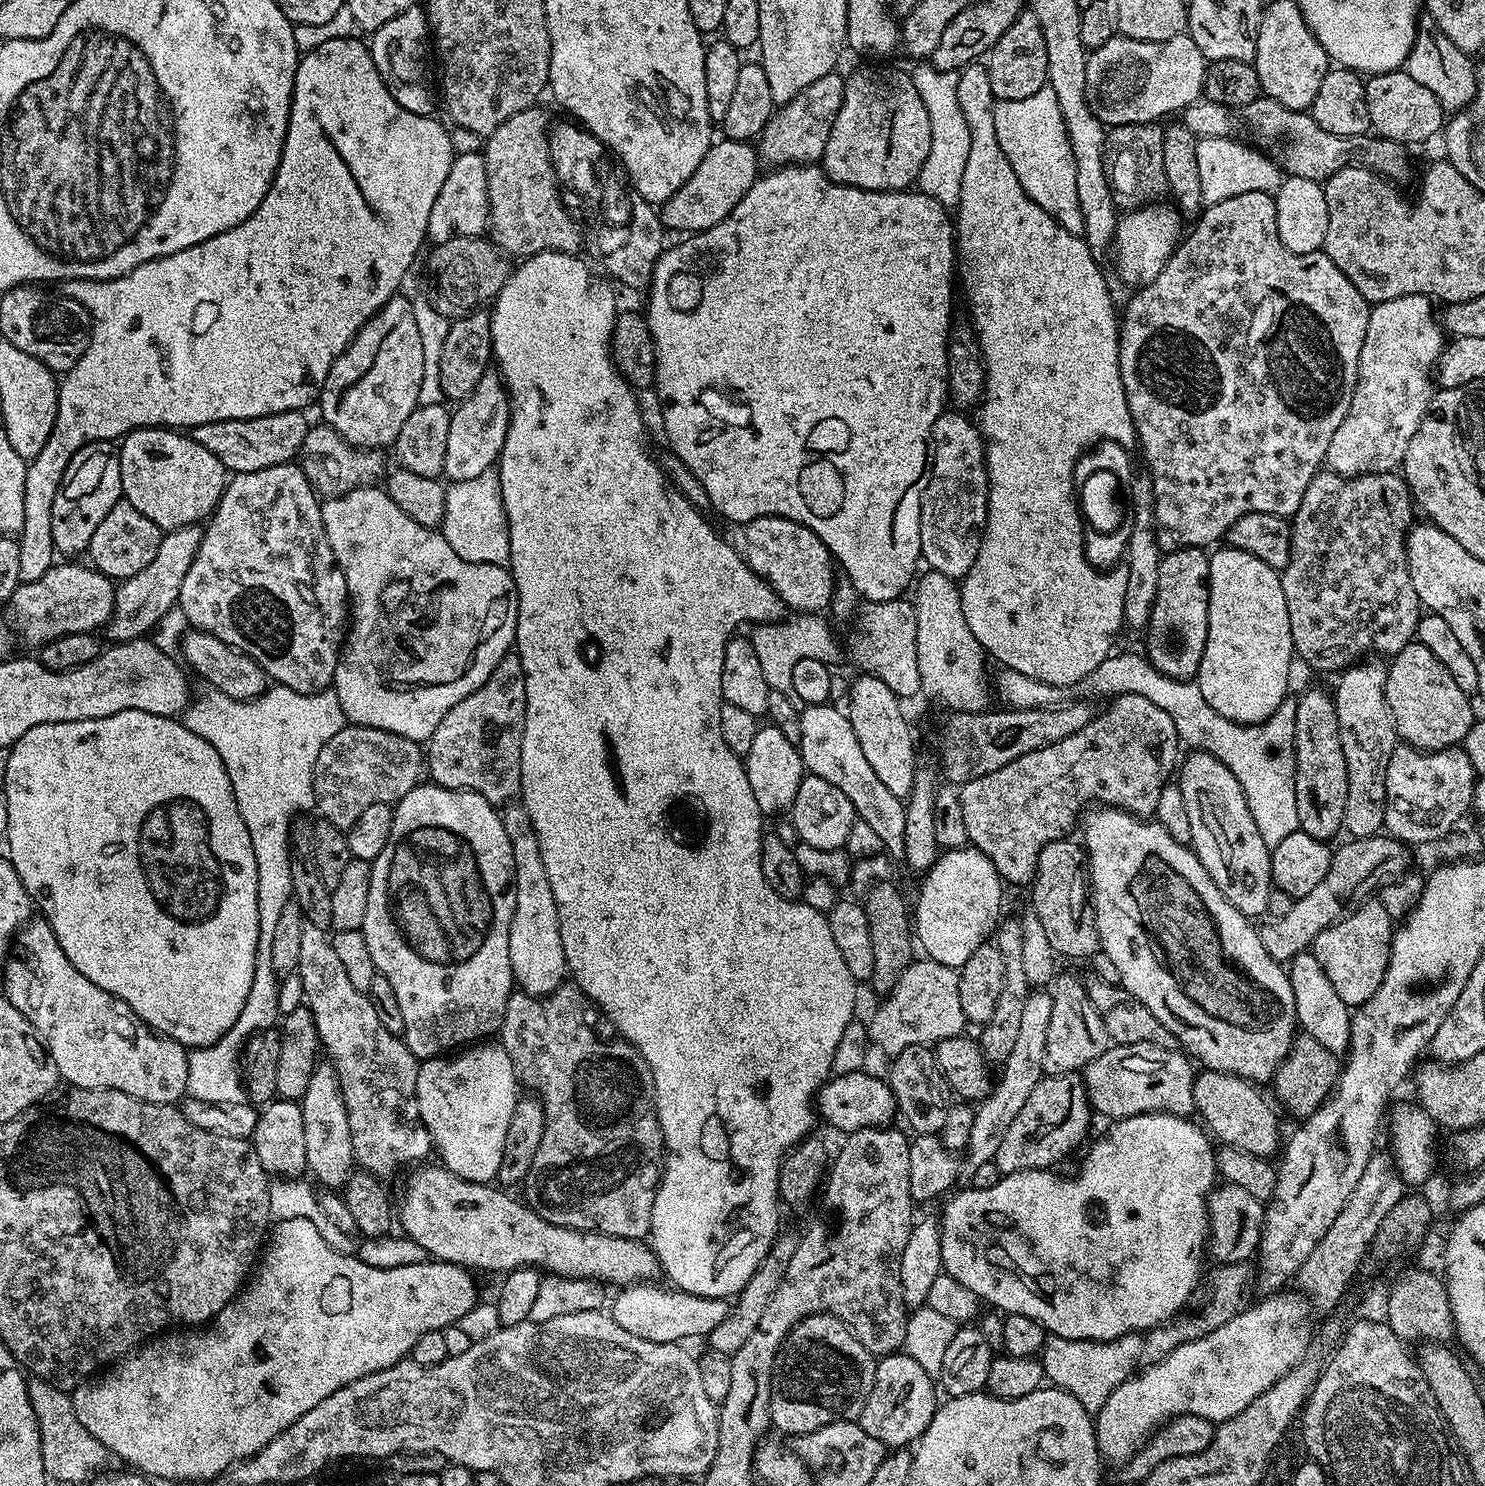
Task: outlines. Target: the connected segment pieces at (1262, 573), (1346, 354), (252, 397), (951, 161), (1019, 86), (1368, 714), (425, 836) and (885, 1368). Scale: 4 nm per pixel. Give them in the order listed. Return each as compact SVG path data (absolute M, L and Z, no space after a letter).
M1217 547L1208 561L1208 641L1198 683L1202 698L1222 718L1255 726L1271 718L1289 695L1288 671L1294 661L1290 610L1286 610L1277 569L1266 566L1254 554L1223 547Z
M1251 192L1250 194L1238 194L1234 198L1226 198L1217 204L1207 205L1199 213L1198 219L1195 221L1196 229L1192 233L1185 235L1180 243L1176 245L1175 252L1166 262L1166 266L1162 266L1162 274L1158 274L1158 278L1154 278L1154 282L1145 284L1143 288L1133 291L1132 297L1128 300L1128 305L1122 308L1122 319L1118 324L1120 333L1120 373L1122 374L1122 386L1126 390L1126 402L1130 406L1130 414L1133 418L1133 425L1136 428L1136 439L1138 448L1144 451L1144 460L1148 463L1148 472L1152 475L1152 485L1150 491L1152 494L1152 518L1154 521L1154 533L1156 543L1161 549L1175 550L1177 548L1203 548L1207 549L1208 544L1215 545L1216 539L1225 537L1228 528L1246 514L1251 512L1261 512L1262 514L1274 514L1291 518L1296 515L1298 506L1302 502L1304 492L1310 486L1310 482L1316 477L1317 472L1321 471L1322 465L1325 463L1328 447L1330 446L1330 438L1334 438L1334 430L1338 430L1338 426L1342 426L1342 422L1348 413L1350 406L1350 398L1352 391L1356 389L1356 379L1358 378L1358 362L1360 361L1360 351L1362 350L1362 342L1366 338L1366 326L1368 325L1368 314L1370 305L1367 300L1362 298L1362 294L1358 294L1358 290L1354 286L1354 282L1350 282L1350 278L1346 278L1346 274L1342 274L1342 270L1338 270L1338 266L1334 266L1334 262L1324 253L1323 250L1311 252L1310 254L1294 254L1290 250L1286 250L1286 246L1282 246L1282 238L1278 238L1278 226L1276 225L1276 202L1271 192Z
M355 35L338 36L330 42L322 42L322 46L318 46L314 50L303 53L300 57L300 65L296 71L296 85L292 91L292 109L290 110L290 118L288 119L288 133L284 139L284 149L282 150L282 158L280 165L276 171L276 177L272 180L270 190L266 194L266 198L262 198L260 208L254 210L254 214L250 214L250 218L246 218L246 222L242 222L238 226L234 226L230 230L226 230L222 234L214 234L214 238L206 238L206 242L198 242L194 246L190 246L186 250L178 250L174 254L166 254L159 256L148 262L142 262L136 268L123 274L113 275L108 280L98 280L98 278L81 279L76 278L70 289L71 295L82 305L88 312L90 317L90 335L88 337L88 345L86 350L78 362L72 367L69 372L59 381L59 396L57 398L57 416L53 424L53 430L48 441L37 456L27 461L27 466L30 470L36 472L34 476L34 524L32 526L44 526L44 510L52 510L54 506L54 494L57 486L60 484L60 475L63 472L65 465L68 464L69 457L76 449L83 444L89 444L94 440L115 441L115 436L127 434L138 428L151 428L153 426L163 426L169 430L177 428L195 427L197 424L205 424L206 422L216 422L218 420L245 420L246 418L258 418L259 416L269 416L275 412L295 412L297 410L307 409L307 404L317 399L320 395L320 387L326 382L326 374L330 374L330 366L332 363L343 354L345 348L348 347L349 341L353 339L356 332L359 331L361 325L365 323L389 299L395 295L401 288L400 279L408 272L408 267L412 264L412 259L420 252L420 247L426 244L428 234L428 223L430 222L430 210L434 210L434 198L438 198L438 190L442 190L442 182L446 182L446 178L450 174L450 168L454 159L454 151L452 152L452 136L439 124L439 119L431 116L419 116L410 110L406 110L402 106L398 106L398 102L392 96L392 90L389 81L386 79L385 73L376 65L377 57L374 55L371 47L367 43L364 44L360 40L355 40Z
M935 66L920 68L911 73L912 81L916 84L918 94L922 98L922 106L926 108L926 114L930 120L930 146L926 160L922 162L918 177L919 191L924 192L930 198L934 198L939 204L956 206L960 203L960 191L962 190L962 170L966 170L966 160L970 154L970 138L968 129L964 123L964 115L958 106L958 75L955 71L944 71Z
M1031 10L1020 13L1010 30L998 38L996 45L986 53L986 67L990 78L990 90L996 100L1030 98L1039 88L1048 84L1048 55L1046 38L1038 22L1038 14Z
M1362 662L1347 669L1339 677L1340 686L1334 693L1342 754L1346 758L1348 775L1343 831L1352 838L1360 832L1375 836L1384 828L1386 766L1390 766L1390 758L1398 747L1396 727L1392 725L1392 715L1384 693L1385 669L1368 663Z
M421 782L401 800L395 801L394 811L394 822L390 838L386 842L386 850L382 850L382 854L378 854L378 858L371 861L370 898L366 902L366 918L362 931L366 938L366 946L370 946L370 958L374 958L377 973L390 982L399 1009L402 1010L405 1023L402 1033L404 1045L416 1055L417 1061L423 1062L441 1055L445 1050L456 1050L481 1038L491 1037L488 1036L491 1032L492 1035L499 1033L508 1000L514 991L510 966L510 922L516 905L514 850L510 846L510 838L506 838L503 815L477 792L459 792L453 788L442 788L439 784Z
M889 1354L877 1363L874 1386L861 1410L858 1423L866 1434L895 1450L919 1441L920 1435L930 1426L938 1407L937 1385L914 1358L903 1354Z

